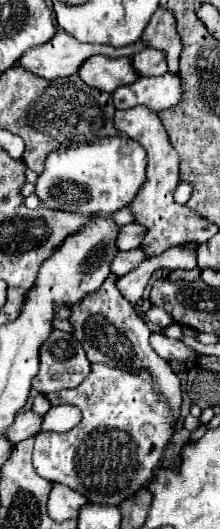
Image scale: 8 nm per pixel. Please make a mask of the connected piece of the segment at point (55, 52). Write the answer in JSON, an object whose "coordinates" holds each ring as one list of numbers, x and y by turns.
{"coordinates":[[58,31,54,35,52,41,38,45,30,51,26,51,26,55,18,61,20,67,32,71,34,75,42,77,42,79,56,79,56,77,68,77,78,73,78,69,82,67,82,61,94,57,94,55,106,55,106,57,132,57,134,53,140,53,142,49,146,49,148,45,144,41,138,41,138,45,126,45,126,49,110,49,110,45,90,45,90,43,80,43,78,39,70,37,66,31]]}

